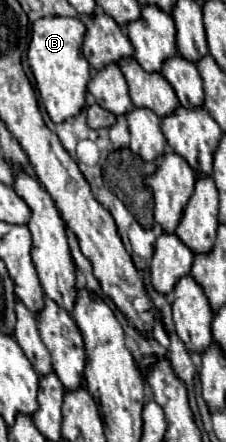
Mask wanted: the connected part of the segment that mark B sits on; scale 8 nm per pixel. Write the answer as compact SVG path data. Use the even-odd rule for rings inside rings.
M45 16L33 24L33 36L31 36L27 60L35 76L41 100L47 108L47 114L55 124L77 116L85 106L87 82L91 80L89 62L83 58L83 50L81 50L85 32L87 28L79 18Z

